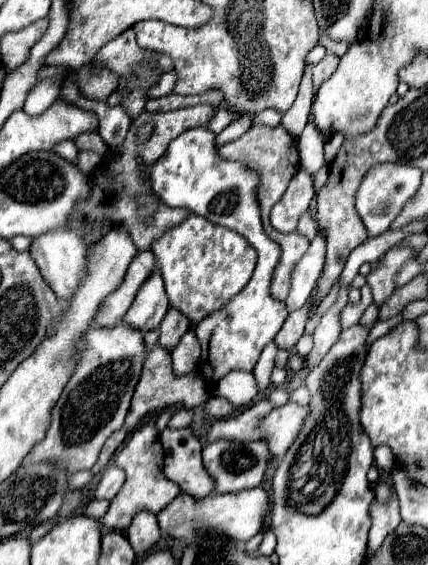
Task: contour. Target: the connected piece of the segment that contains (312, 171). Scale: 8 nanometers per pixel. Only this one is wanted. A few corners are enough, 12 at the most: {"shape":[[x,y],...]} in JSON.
{"shape":[[299,138],[301,168],[313,178],[325,164],[323,138]]}

